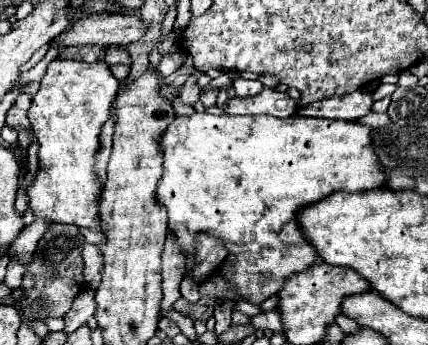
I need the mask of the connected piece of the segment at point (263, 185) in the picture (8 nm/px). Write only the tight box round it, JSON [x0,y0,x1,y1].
[157,112,383,304]

